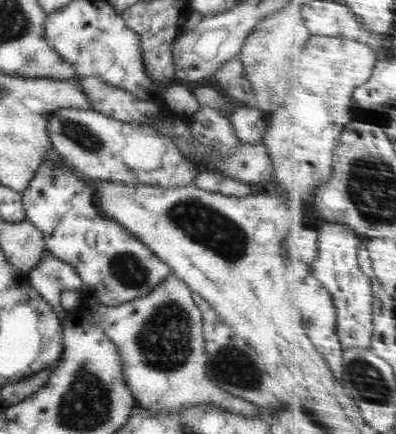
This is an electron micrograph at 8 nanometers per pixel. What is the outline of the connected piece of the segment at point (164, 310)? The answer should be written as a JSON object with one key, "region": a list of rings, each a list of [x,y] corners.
{"region":[[[172,274],[166,277],[162,281],[162,283],[156,285],[148,296],[136,298],[135,300],[113,306],[106,306],[106,304],[98,304],[93,303],[91,299],[84,299],[90,301],[90,317],[92,317],[92,321],[96,323],[104,331],[104,335],[108,335],[108,339],[116,345],[116,349],[118,349],[118,354],[120,355],[120,360],[122,361],[122,373],[124,378],[124,383],[128,386],[130,393],[132,393],[132,397],[135,399],[135,403],[140,405],[140,407],[144,407],[144,409],[148,409],[148,411],[158,413],[178,413],[178,411],[182,411],[182,409],[186,409],[186,407],[192,407],[192,405],[216,405],[218,409],[228,409],[230,413],[238,413],[242,415],[242,417],[252,417],[252,415],[258,415],[261,413],[263,409],[259,408],[257,405],[242,399],[241,397],[236,397],[228,391],[224,391],[224,389],[220,389],[220,387],[216,387],[210,379],[208,379],[207,372],[205,371],[205,366],[209,357],[207,356],[206,348],[204,348],[204,336],[203,333],[203,323],[202,323],[202,314],[200,313],[200,308],[196,305],[196,302],[192,299],[191,289],[182,281],[178,279],[176,275]]]}

